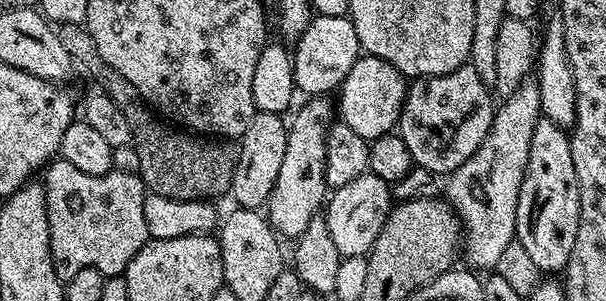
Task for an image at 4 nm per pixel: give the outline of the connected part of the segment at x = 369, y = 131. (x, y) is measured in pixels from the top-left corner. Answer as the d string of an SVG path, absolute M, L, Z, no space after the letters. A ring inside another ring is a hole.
M360 56L350 67L350 75L340 85L338 98L338 117L346 127L358 131L367 142L393 132L400 124L400 112L404 106L406 78L390 63L377 57Z

